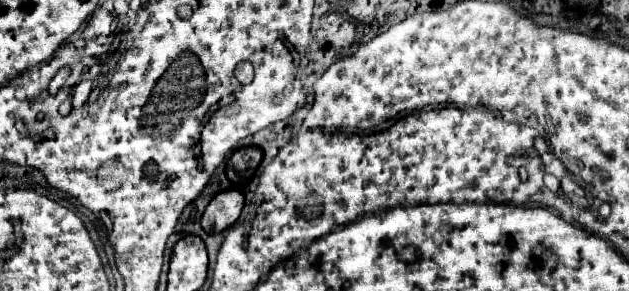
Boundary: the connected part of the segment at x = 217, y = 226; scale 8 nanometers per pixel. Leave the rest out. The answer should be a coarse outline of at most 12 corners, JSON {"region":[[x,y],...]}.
{"region":[[239,190],[219,192],[203,212],[201,226],[217,234],[243,210]]}

